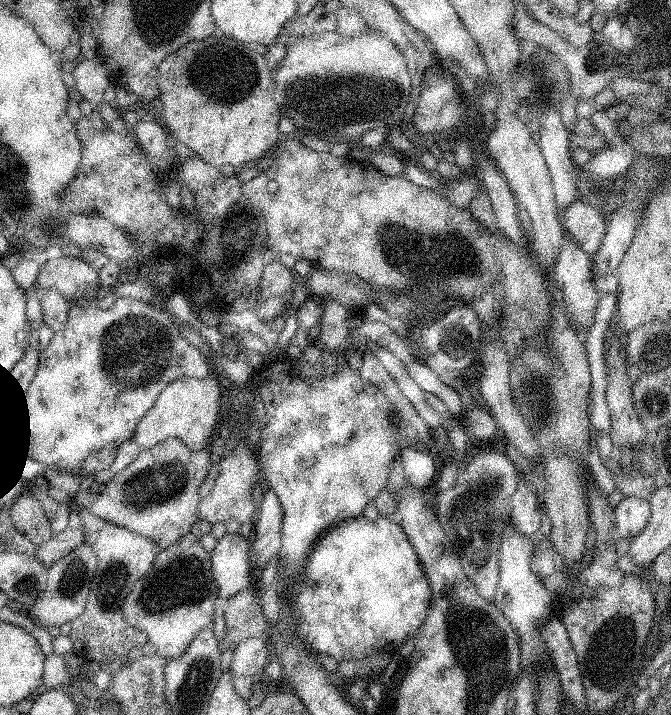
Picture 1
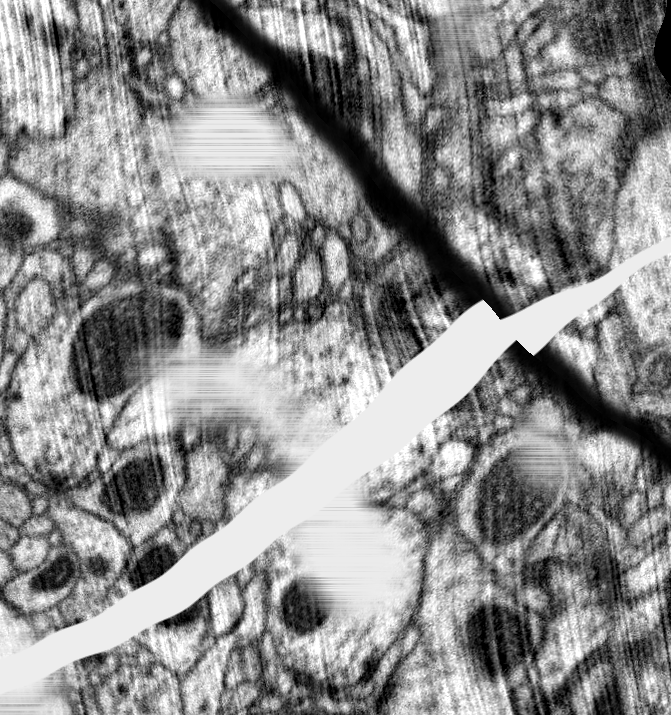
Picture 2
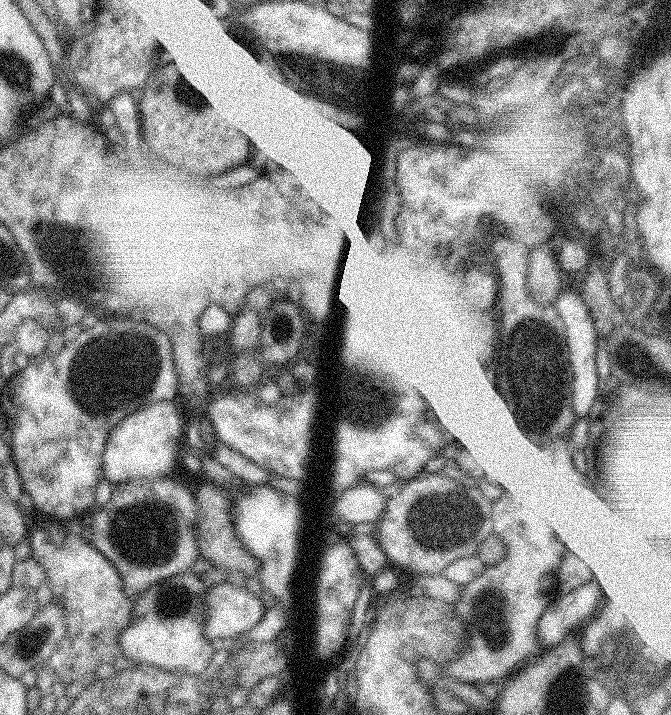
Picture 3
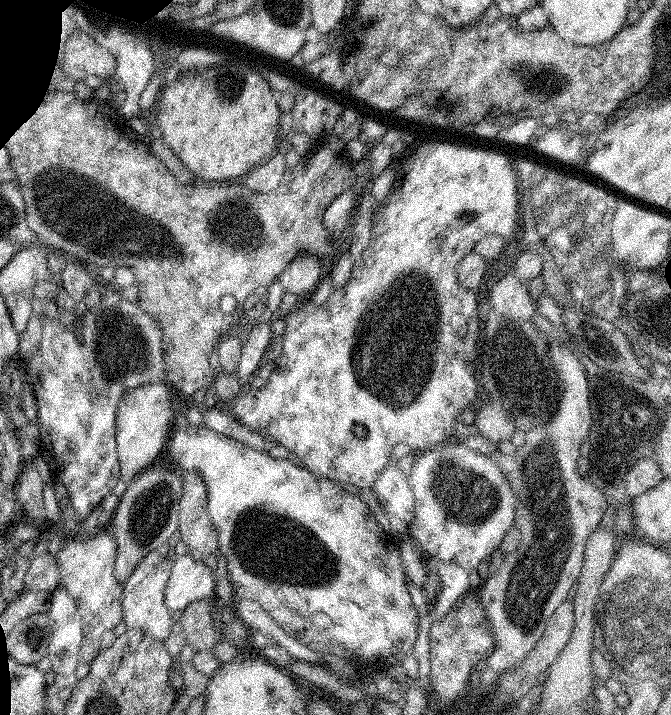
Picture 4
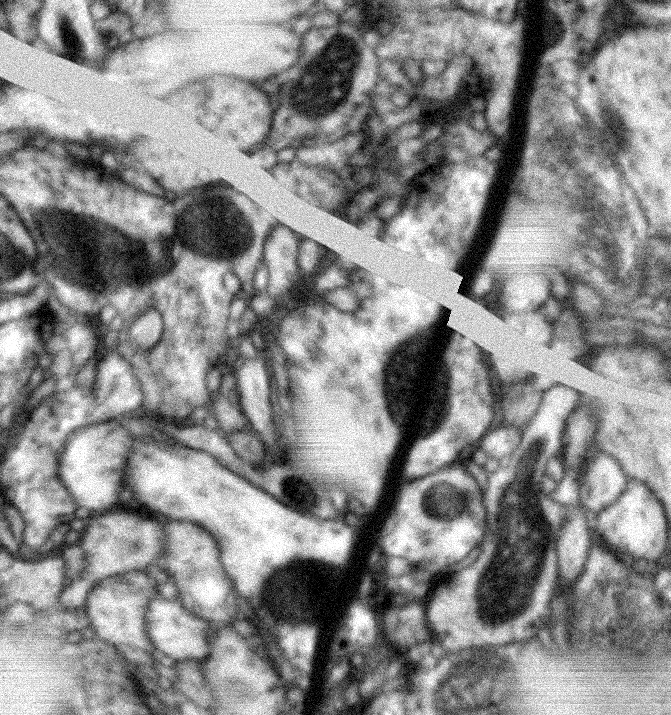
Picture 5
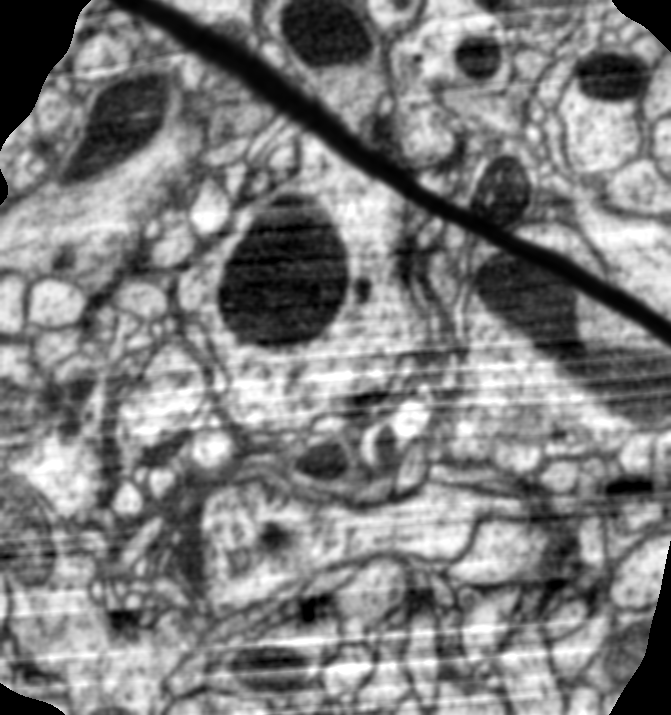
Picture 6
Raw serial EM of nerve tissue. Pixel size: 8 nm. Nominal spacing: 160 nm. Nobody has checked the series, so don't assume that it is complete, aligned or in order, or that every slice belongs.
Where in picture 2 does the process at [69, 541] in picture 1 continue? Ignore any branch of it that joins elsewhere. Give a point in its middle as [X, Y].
[28, 553]

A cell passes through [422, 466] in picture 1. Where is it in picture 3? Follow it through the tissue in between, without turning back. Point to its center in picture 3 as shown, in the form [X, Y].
[359, 507]

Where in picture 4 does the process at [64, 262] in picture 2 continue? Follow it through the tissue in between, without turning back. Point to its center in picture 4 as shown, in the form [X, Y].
[30, 265]

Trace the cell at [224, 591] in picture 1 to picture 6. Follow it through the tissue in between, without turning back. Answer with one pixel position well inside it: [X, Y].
[353, 664]

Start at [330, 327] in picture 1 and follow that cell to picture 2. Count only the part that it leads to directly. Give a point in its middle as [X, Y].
[334, 257]

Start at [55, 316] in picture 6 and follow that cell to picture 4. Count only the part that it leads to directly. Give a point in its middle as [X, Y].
[644, 475]

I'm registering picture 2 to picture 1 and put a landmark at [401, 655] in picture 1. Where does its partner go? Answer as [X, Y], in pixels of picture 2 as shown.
[399, 664]

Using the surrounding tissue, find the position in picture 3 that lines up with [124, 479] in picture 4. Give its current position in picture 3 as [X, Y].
[102, 501]

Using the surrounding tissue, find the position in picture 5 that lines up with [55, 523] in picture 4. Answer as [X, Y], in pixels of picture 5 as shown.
[6, 531]

